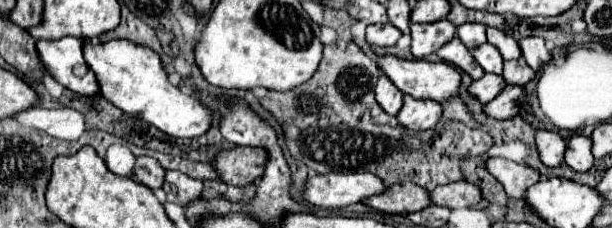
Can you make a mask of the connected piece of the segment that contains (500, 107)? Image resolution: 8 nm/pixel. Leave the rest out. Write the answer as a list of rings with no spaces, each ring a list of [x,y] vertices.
[[[507,86],[495,100],[485,104],[485,112],[499,120],[513,118],[513,116],[517,116],[519,106],[525,100],[527,100],[527,92],[523,86]]]

